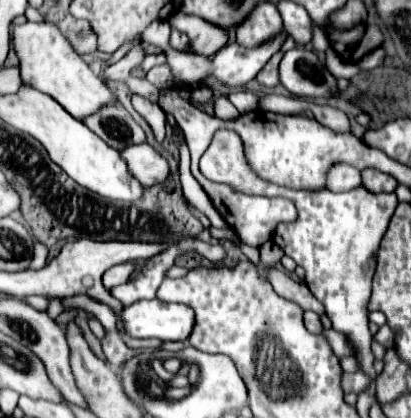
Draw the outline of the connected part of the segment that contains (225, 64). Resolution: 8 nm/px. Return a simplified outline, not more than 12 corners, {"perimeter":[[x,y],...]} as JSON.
{"perimeter":[[285,36],[251,50],[227,44],[211,60],[211,76],[245,86],[281,48]]}

